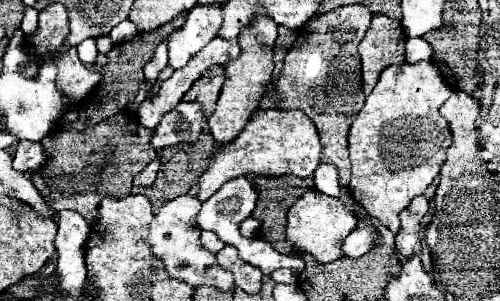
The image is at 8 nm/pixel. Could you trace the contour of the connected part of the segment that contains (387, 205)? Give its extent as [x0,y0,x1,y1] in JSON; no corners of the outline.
[348,62,450,232]

